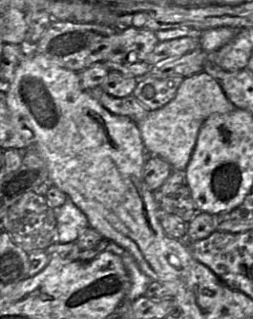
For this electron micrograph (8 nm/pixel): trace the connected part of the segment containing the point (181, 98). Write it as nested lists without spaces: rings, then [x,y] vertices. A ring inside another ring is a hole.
[[[202,71],[184,78],[175,97],[160,109],[149,111],[148,115],[137,123],[146,153],[168,162],[173,171],[184,172],[194,150],[199,130],[205,120],[215,114],[232,112],[236,107],[227,99],[219,82],[209,73]]]

